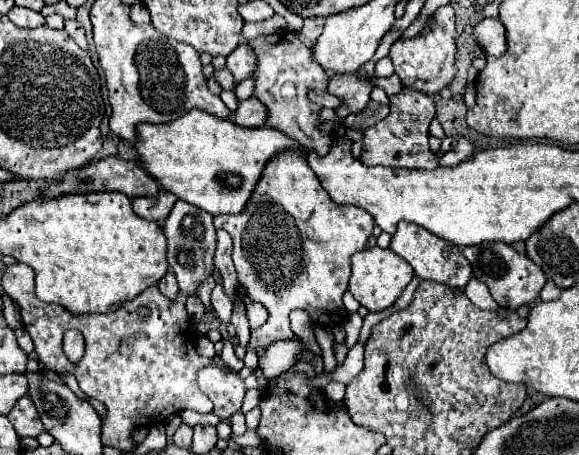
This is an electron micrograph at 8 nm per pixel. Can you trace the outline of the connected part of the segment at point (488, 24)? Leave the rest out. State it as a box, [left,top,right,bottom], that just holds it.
[474,18,506,56]

